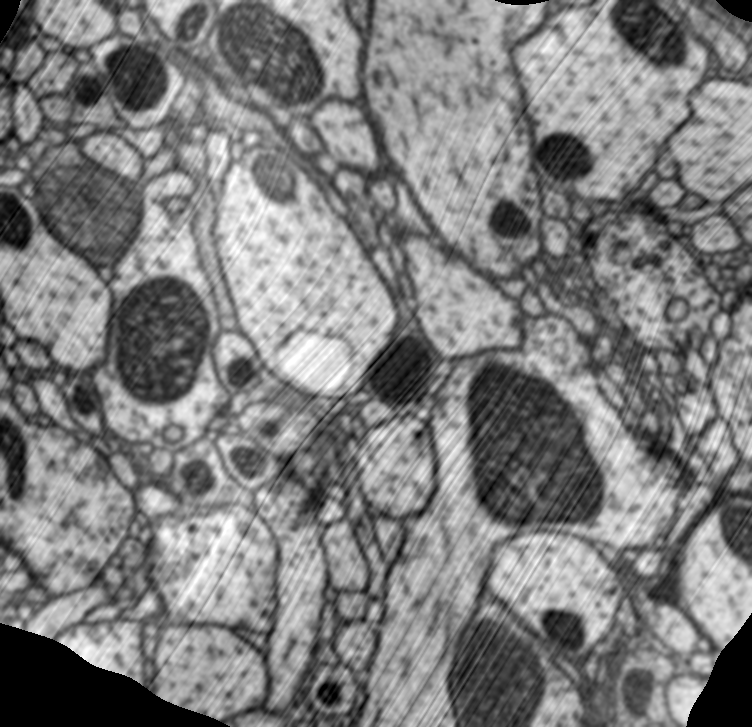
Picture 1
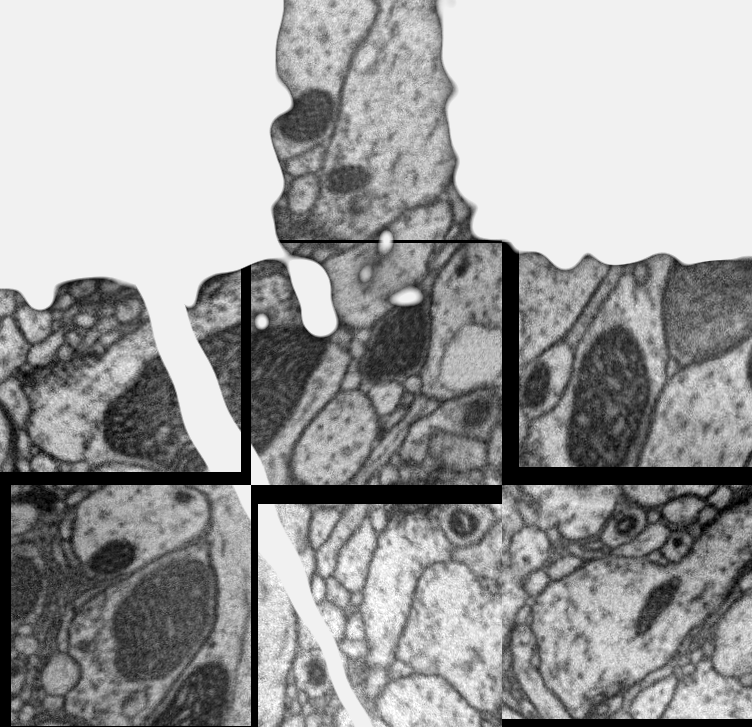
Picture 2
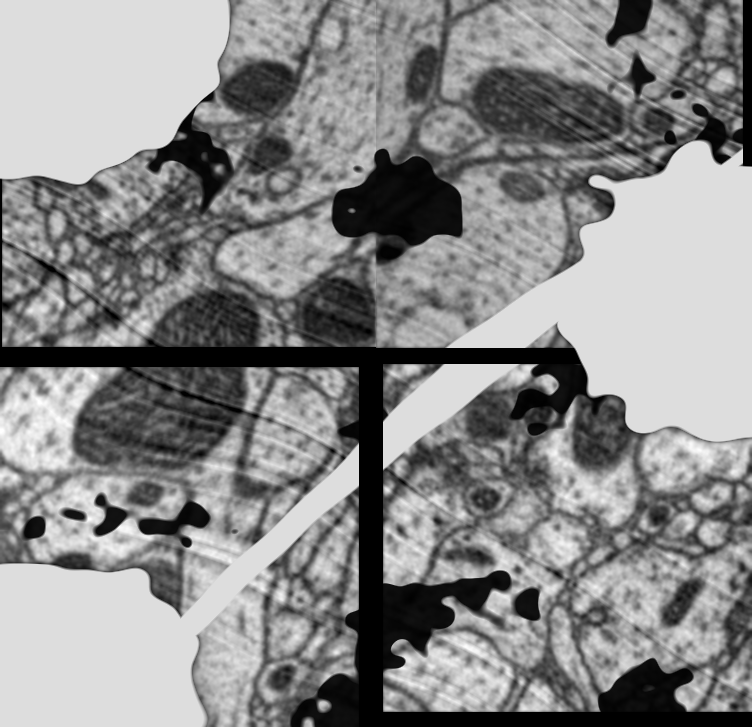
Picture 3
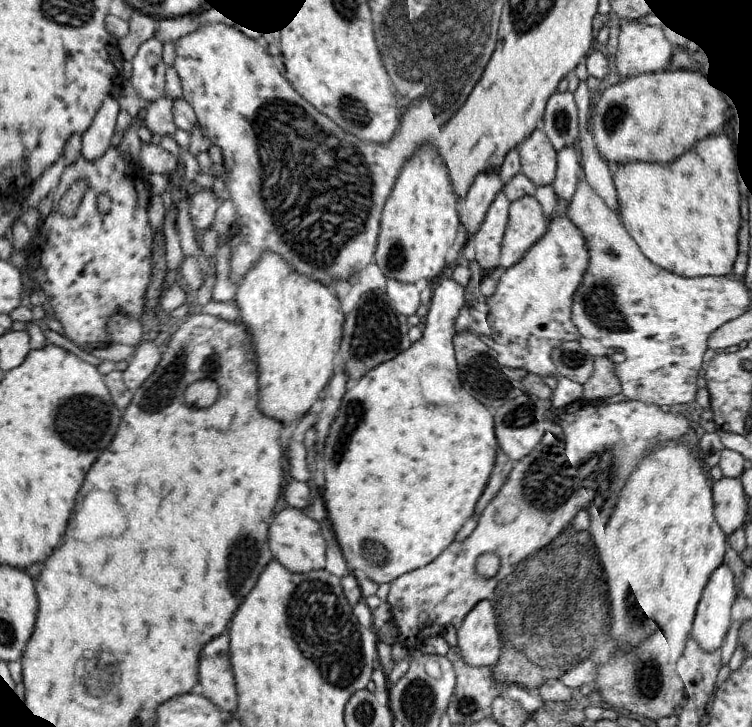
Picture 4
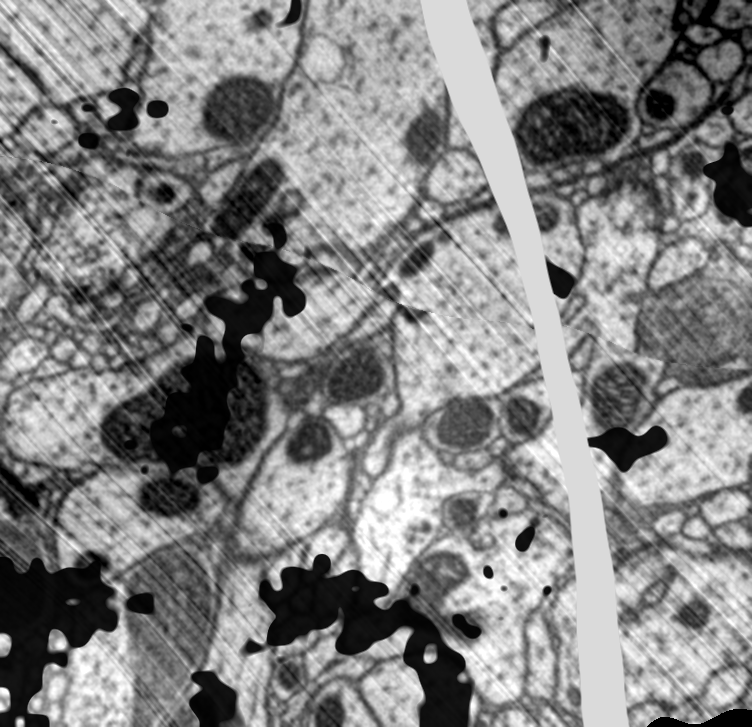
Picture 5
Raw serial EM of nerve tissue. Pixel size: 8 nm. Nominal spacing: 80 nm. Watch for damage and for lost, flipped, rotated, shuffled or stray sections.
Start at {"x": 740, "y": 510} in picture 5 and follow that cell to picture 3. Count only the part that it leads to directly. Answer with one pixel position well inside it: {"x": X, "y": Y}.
{"x": 708, "y": 500}

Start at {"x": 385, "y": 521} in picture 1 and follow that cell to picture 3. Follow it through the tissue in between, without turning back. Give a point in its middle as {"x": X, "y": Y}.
{"x": 281, "y": 501}

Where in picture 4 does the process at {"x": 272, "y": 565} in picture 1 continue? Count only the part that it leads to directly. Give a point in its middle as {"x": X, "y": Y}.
{"x": 654, "y": 314}

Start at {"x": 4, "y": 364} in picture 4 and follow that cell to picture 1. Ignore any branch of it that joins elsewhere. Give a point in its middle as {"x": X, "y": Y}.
{"x": 666, "y": 194}

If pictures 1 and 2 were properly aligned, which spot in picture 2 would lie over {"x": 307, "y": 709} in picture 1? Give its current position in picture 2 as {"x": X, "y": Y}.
{"x": 332, "y": 705}

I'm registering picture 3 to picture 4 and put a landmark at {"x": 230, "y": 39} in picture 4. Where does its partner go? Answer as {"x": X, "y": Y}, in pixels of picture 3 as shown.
{"x": 3, "y": 451}

